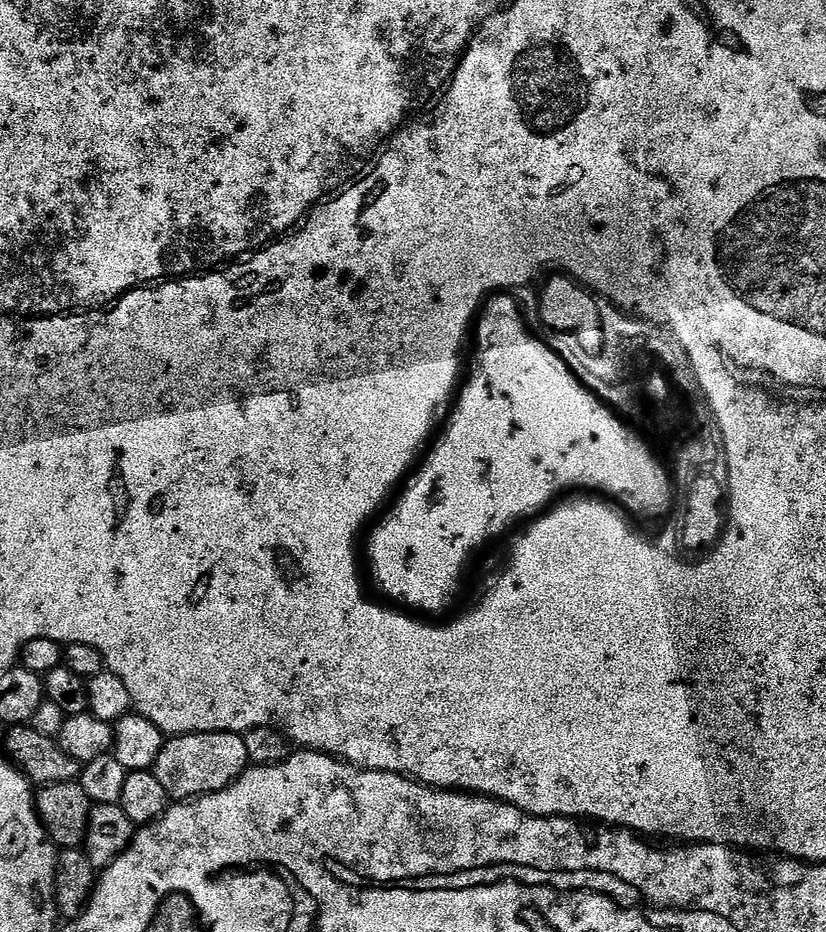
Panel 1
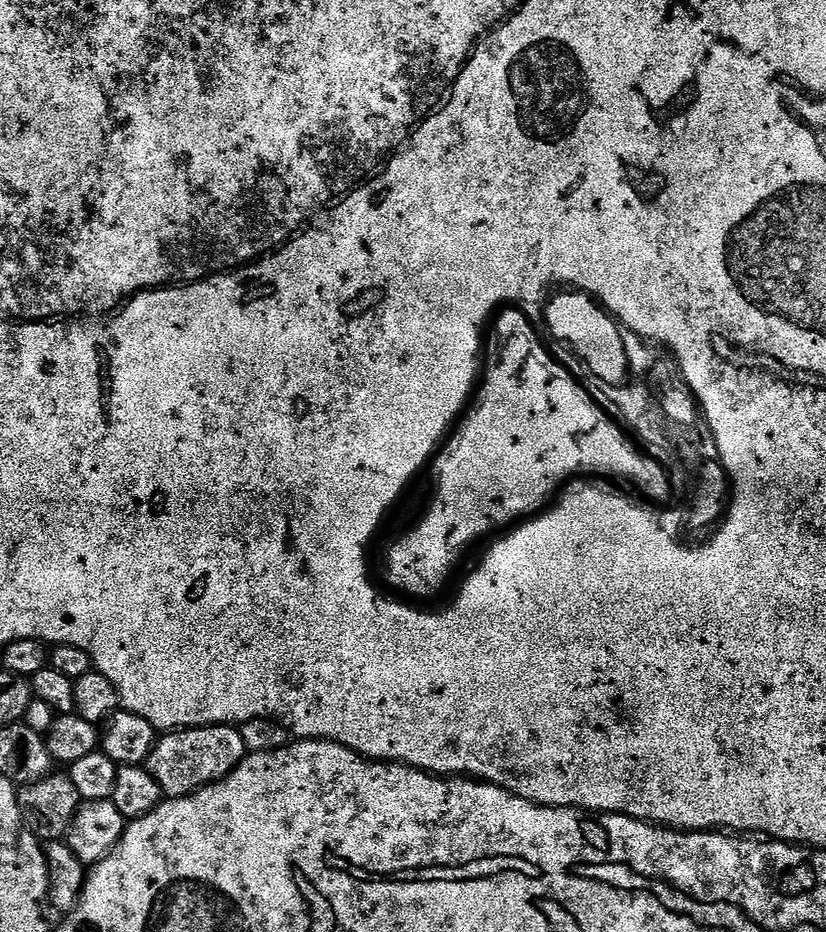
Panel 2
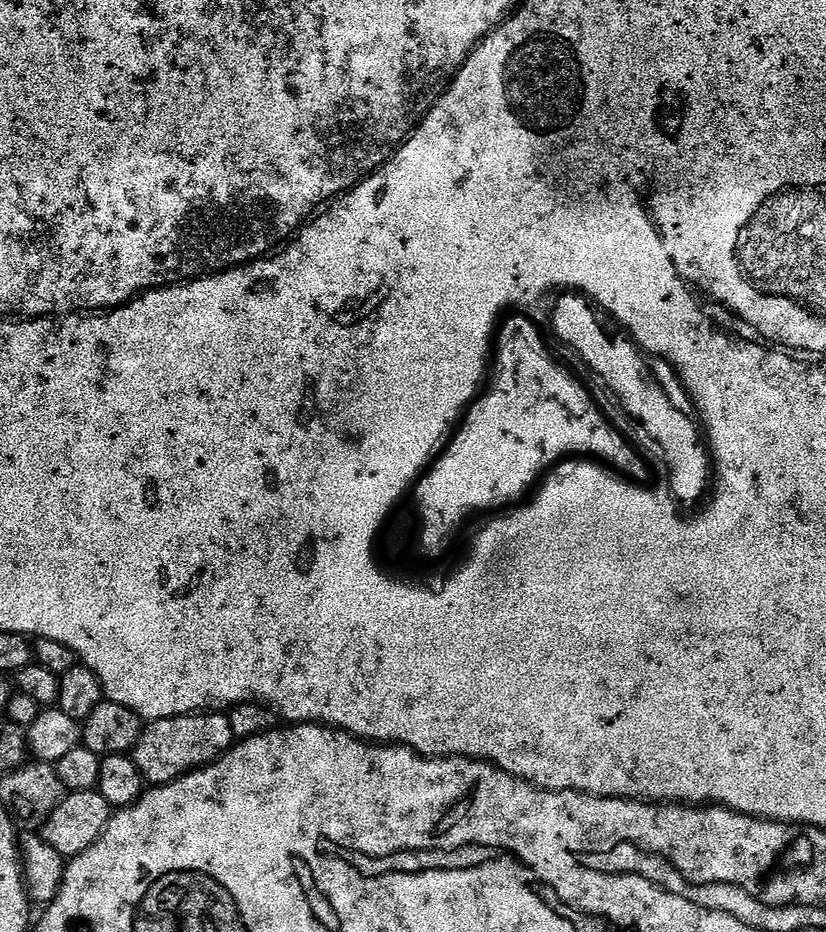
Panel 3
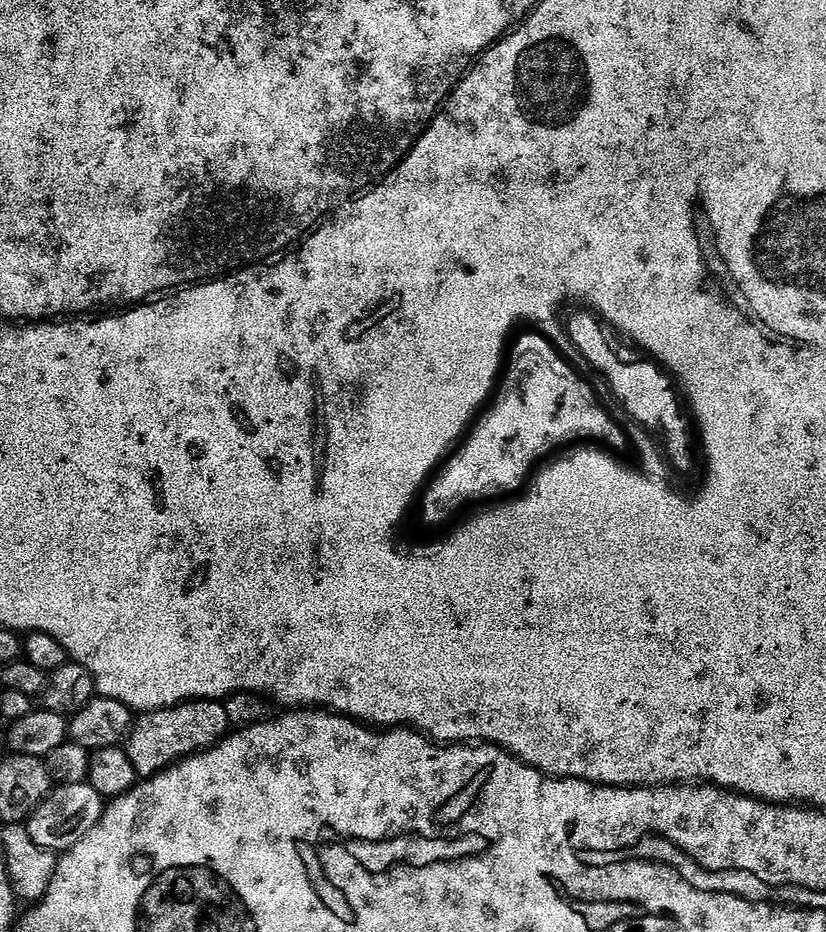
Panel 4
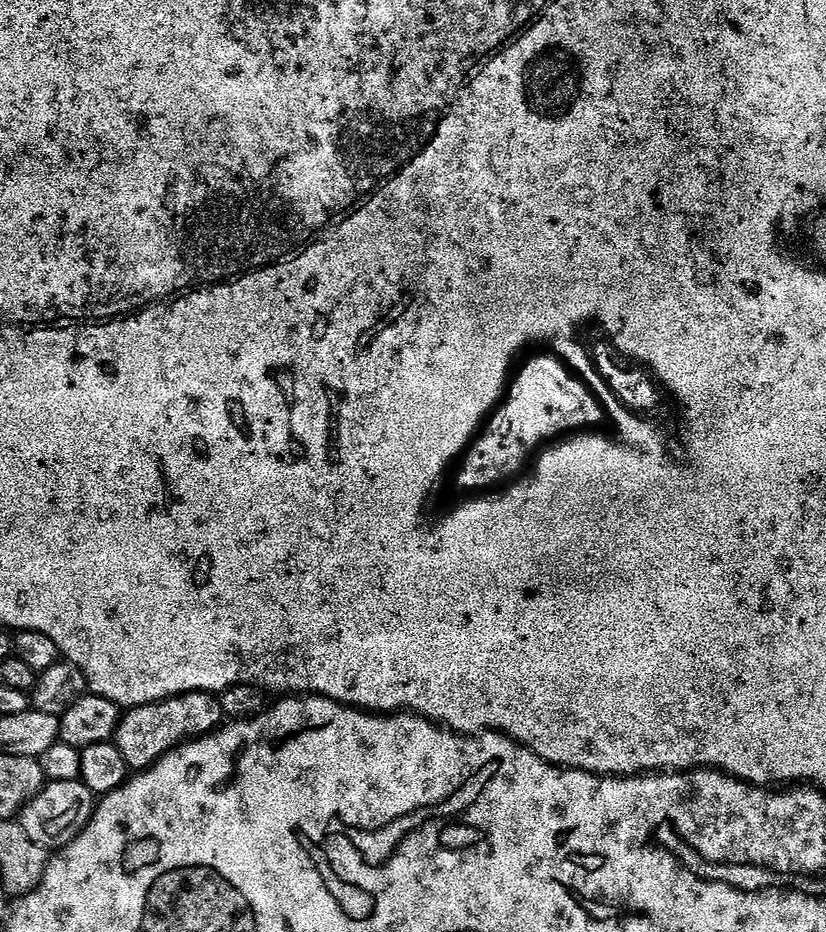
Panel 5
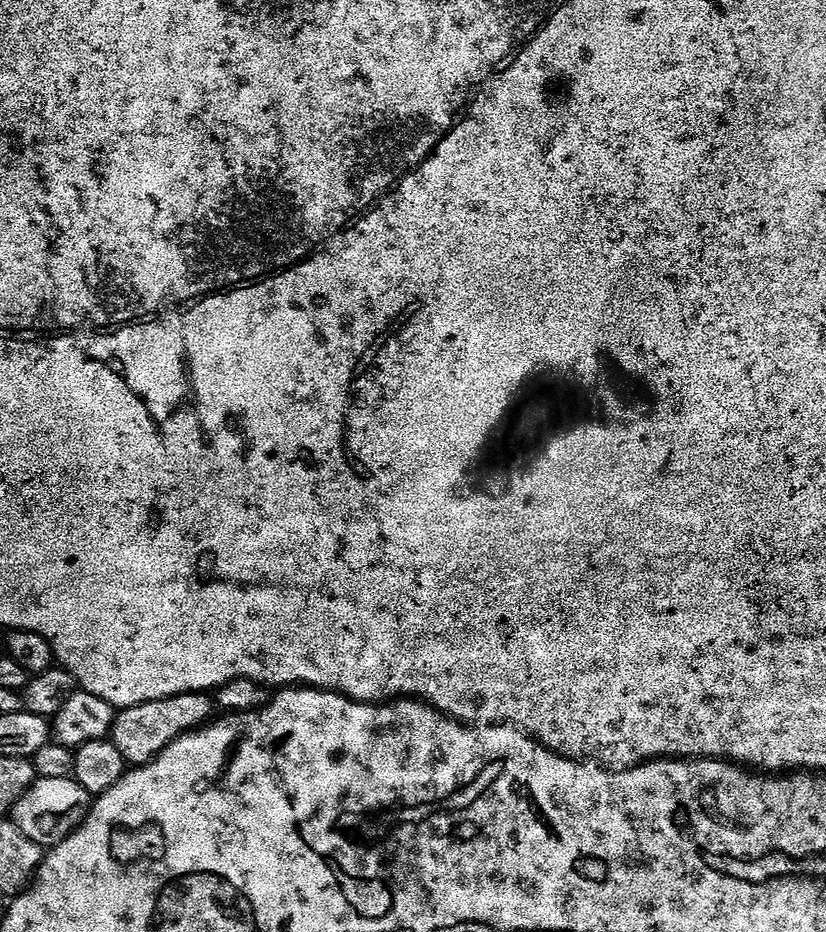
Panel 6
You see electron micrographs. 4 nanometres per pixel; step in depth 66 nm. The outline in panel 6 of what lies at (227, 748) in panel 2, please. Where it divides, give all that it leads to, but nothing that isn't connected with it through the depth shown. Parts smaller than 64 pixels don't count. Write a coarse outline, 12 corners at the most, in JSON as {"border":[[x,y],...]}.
{"border":[[208,692],[119,709],[112,745],[143,766],[177,736],[209,723]]}

